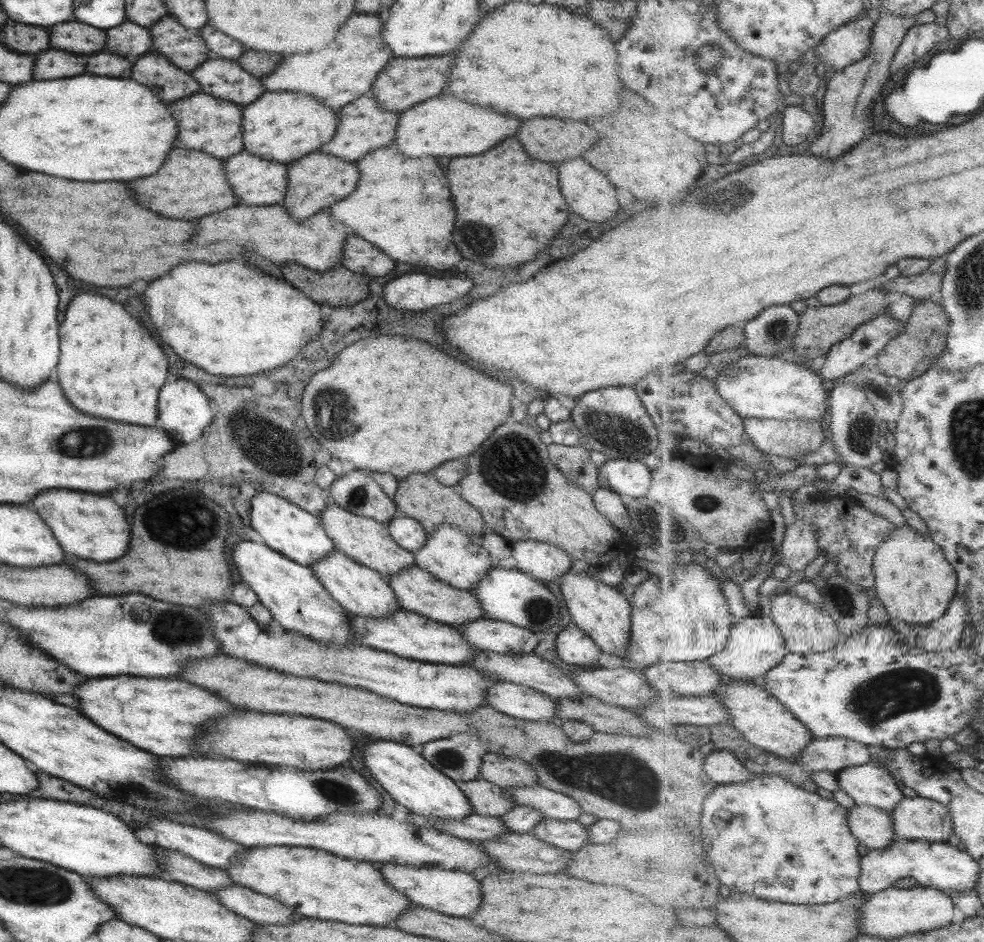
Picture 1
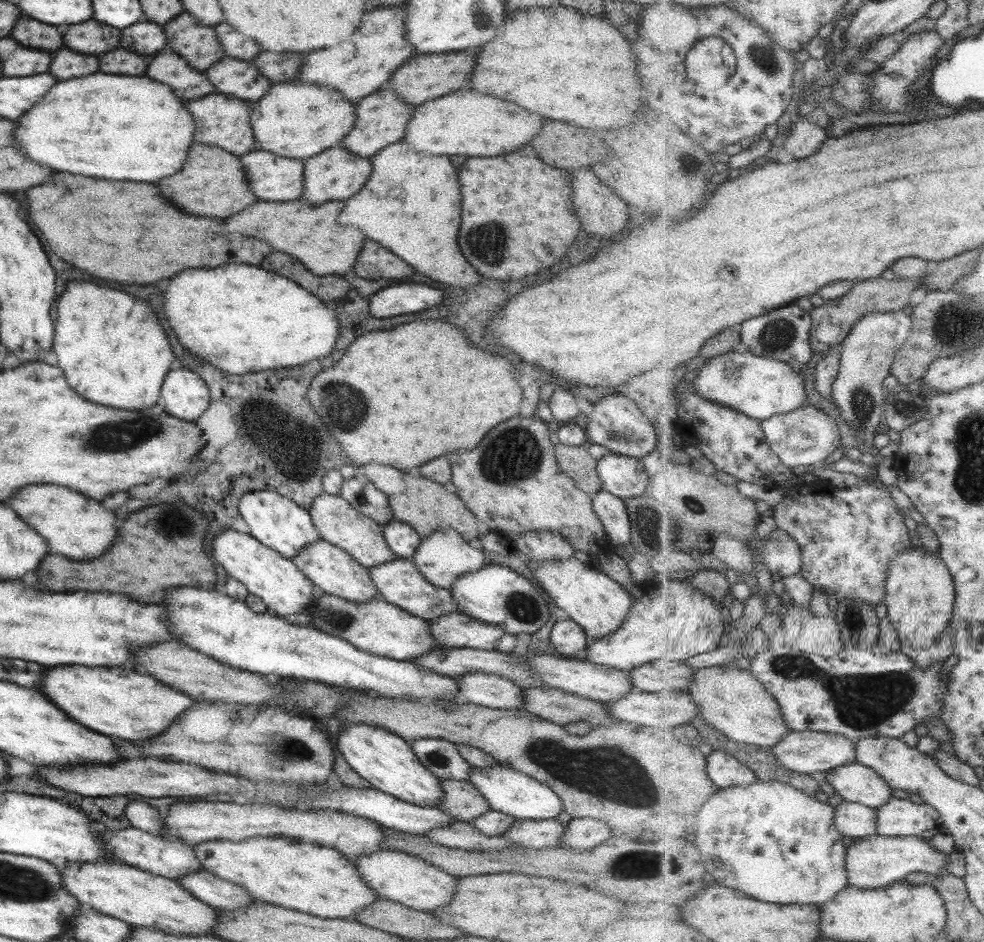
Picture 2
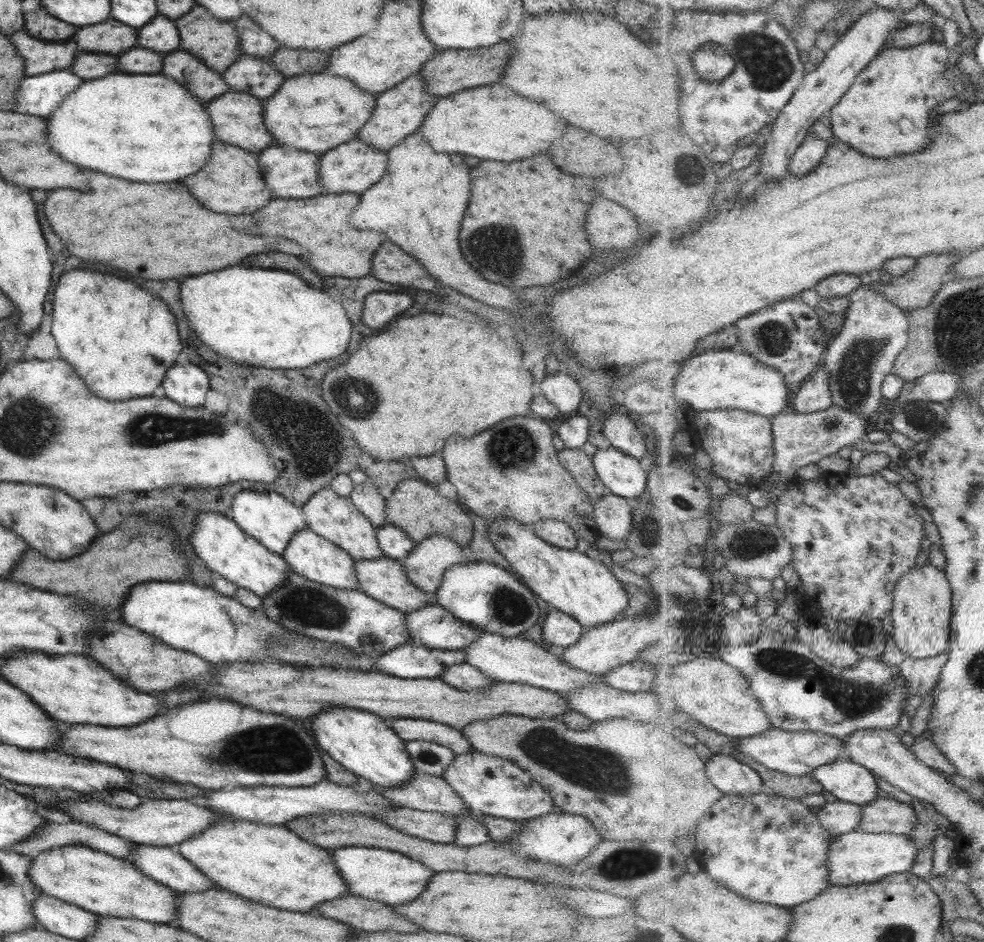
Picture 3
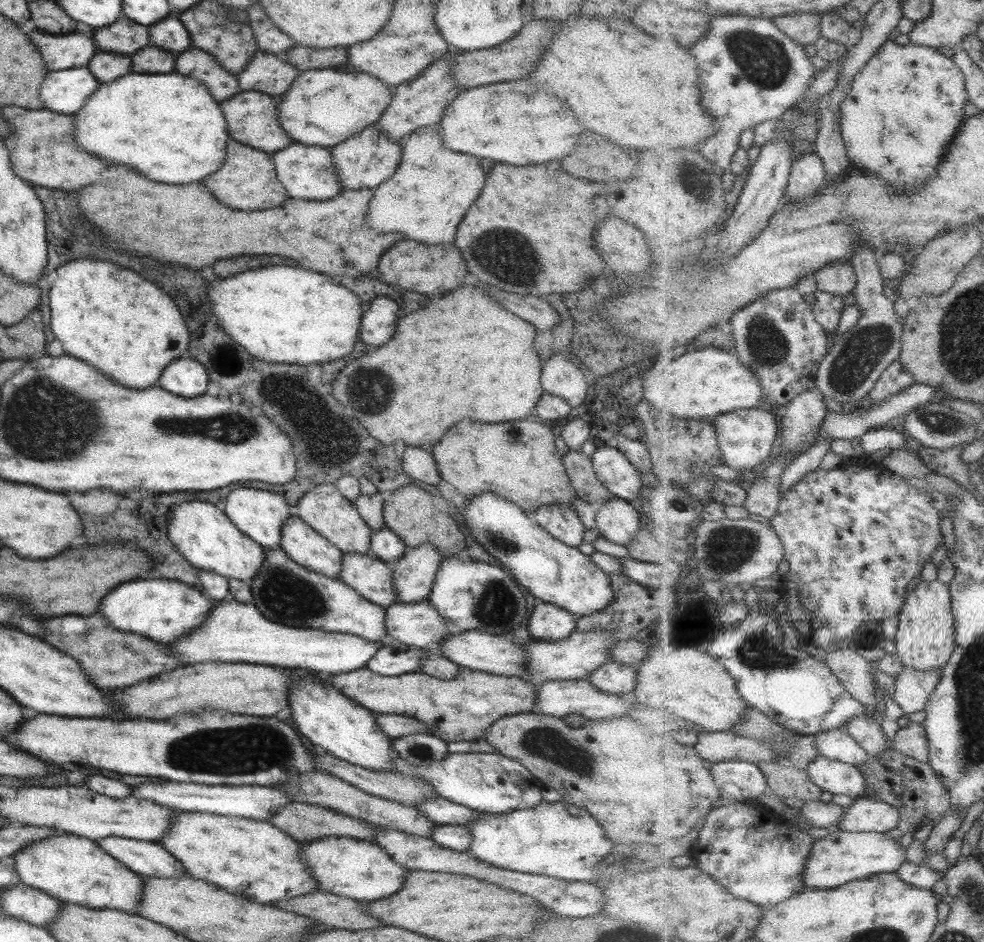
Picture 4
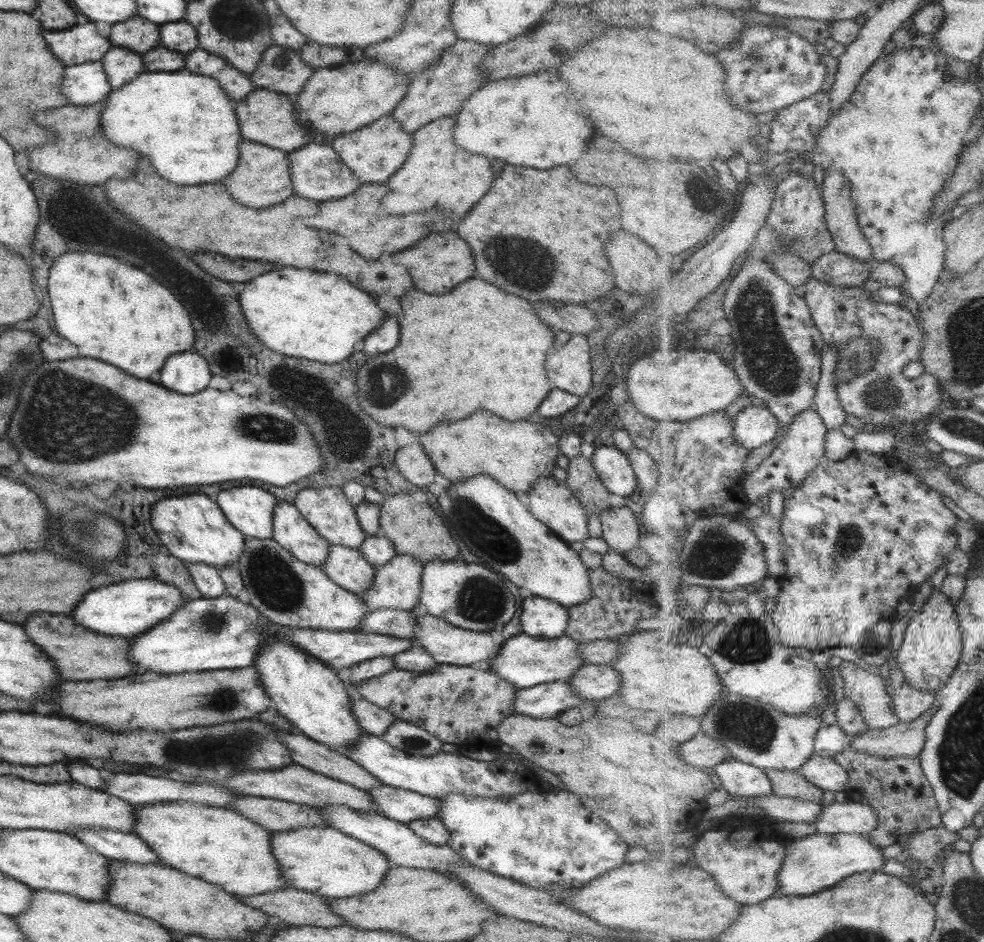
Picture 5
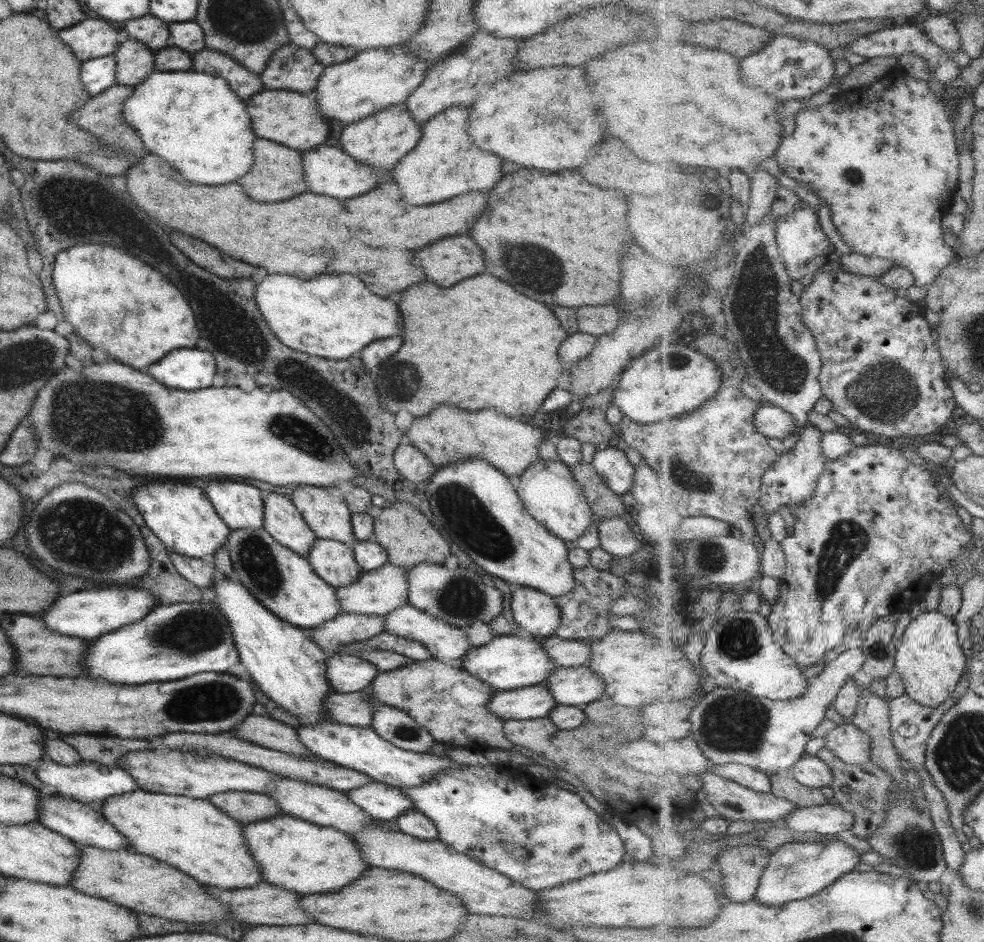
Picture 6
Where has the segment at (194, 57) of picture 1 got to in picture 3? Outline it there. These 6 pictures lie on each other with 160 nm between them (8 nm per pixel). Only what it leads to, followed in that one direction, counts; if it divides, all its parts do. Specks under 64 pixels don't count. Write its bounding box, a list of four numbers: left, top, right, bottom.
[173,5,243,74]

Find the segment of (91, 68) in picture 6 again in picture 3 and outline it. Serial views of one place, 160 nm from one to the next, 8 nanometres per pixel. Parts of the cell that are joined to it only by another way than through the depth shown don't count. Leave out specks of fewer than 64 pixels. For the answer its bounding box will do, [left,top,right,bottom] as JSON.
[12,69,83,119]

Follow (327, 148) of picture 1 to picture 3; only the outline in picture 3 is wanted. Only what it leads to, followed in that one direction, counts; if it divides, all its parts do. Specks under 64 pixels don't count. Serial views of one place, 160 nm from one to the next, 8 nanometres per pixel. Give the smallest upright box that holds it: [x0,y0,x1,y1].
[357,73,439,153]

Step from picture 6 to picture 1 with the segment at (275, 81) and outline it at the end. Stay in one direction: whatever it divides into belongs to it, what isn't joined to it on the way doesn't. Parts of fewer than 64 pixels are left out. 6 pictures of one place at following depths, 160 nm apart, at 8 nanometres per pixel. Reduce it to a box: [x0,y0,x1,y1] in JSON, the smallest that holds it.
[189,56,265,107]

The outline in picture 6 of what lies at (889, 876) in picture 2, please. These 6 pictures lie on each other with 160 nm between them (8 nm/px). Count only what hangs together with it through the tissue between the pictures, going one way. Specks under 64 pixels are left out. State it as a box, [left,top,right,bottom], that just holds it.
[755,835,861,906]

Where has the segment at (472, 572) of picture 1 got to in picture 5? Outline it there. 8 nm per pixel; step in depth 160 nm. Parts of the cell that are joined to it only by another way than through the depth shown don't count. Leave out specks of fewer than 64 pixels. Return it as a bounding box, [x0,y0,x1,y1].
[359,554,423,612]

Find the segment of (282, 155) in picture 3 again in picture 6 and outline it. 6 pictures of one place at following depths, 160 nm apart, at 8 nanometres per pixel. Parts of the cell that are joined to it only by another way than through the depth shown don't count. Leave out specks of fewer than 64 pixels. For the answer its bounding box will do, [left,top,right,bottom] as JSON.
[300,144,395,200]

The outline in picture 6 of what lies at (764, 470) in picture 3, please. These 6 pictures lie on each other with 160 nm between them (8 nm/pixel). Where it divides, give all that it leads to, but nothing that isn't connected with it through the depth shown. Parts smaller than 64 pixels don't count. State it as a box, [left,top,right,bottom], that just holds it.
[754,402,798,441]

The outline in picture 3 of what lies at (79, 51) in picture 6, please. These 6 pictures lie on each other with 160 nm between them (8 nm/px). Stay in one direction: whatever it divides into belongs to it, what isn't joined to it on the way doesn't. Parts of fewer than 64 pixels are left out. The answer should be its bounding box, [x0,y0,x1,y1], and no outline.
[11,32,79,74]

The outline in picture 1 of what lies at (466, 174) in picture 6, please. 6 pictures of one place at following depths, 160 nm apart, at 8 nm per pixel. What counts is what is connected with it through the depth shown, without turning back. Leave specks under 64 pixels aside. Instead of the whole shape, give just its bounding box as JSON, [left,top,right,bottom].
[331,146,461,270]

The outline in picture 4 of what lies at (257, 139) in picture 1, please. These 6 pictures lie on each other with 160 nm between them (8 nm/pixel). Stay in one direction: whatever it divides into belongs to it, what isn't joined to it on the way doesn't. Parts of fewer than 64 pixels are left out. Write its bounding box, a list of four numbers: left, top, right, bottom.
[277,70,393,148]

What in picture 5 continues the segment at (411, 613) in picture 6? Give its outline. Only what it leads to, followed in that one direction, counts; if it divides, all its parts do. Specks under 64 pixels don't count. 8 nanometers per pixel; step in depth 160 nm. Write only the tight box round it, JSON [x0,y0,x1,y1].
[414,611,499,667]

